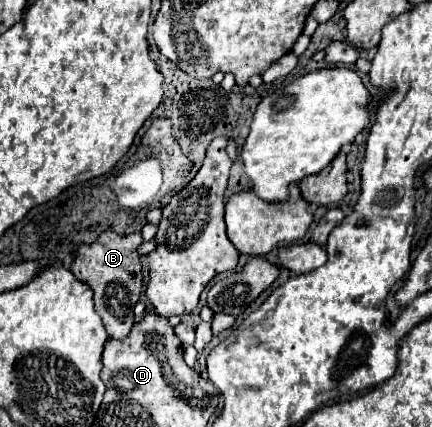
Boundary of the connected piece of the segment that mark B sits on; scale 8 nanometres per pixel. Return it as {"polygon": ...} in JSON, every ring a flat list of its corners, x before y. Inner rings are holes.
{"polygon":[[107,230,99,236,93,244,81,244,75,252,75,262,71,266,75,278,89,284,93,290,95,310,103,318,105,330,111,338,127,338,133,324,135,324,135,304,141,294,143,274,141,274,141,256,137,248,143,244,141,232,129,236,117,236,115,232]]}

